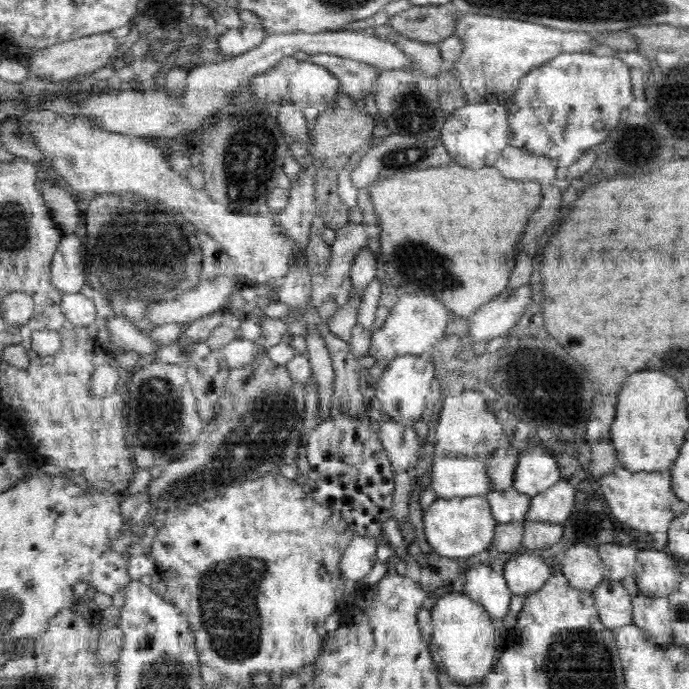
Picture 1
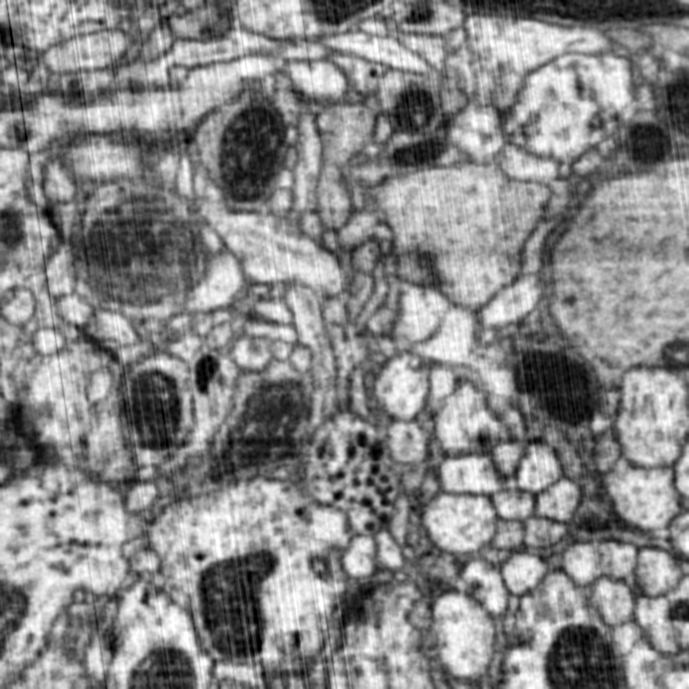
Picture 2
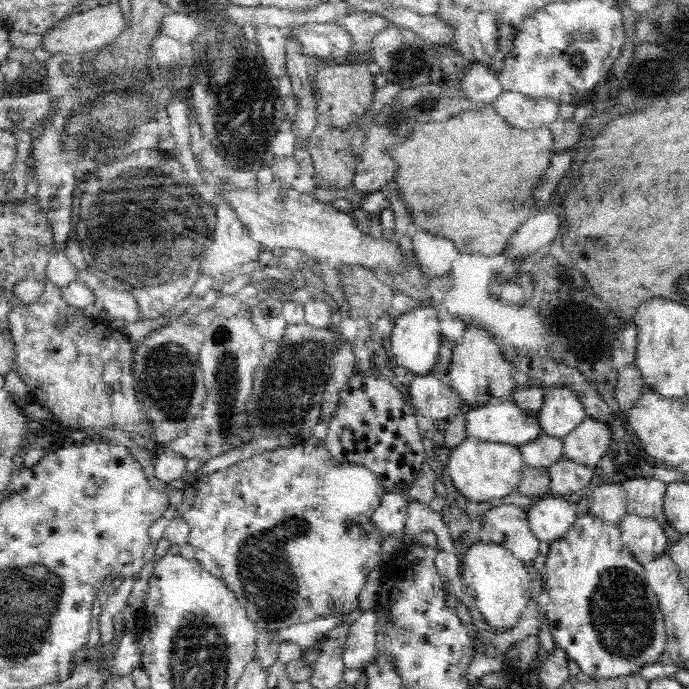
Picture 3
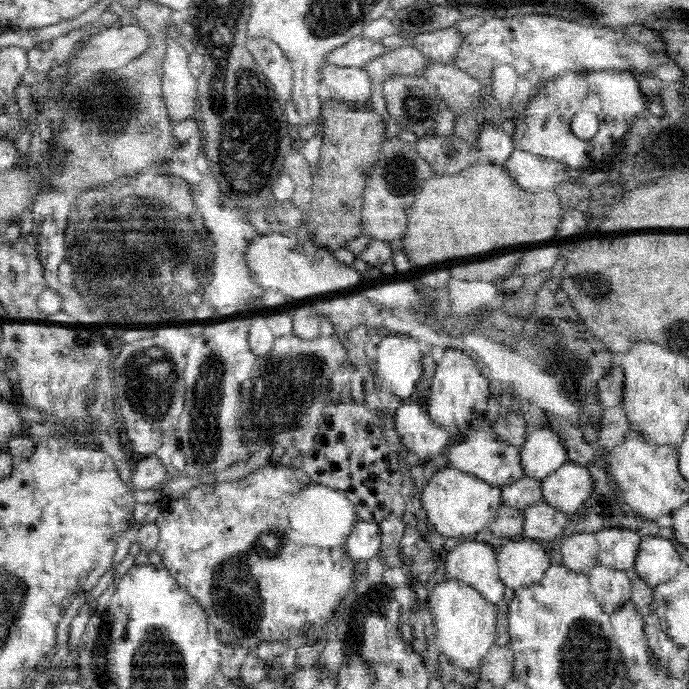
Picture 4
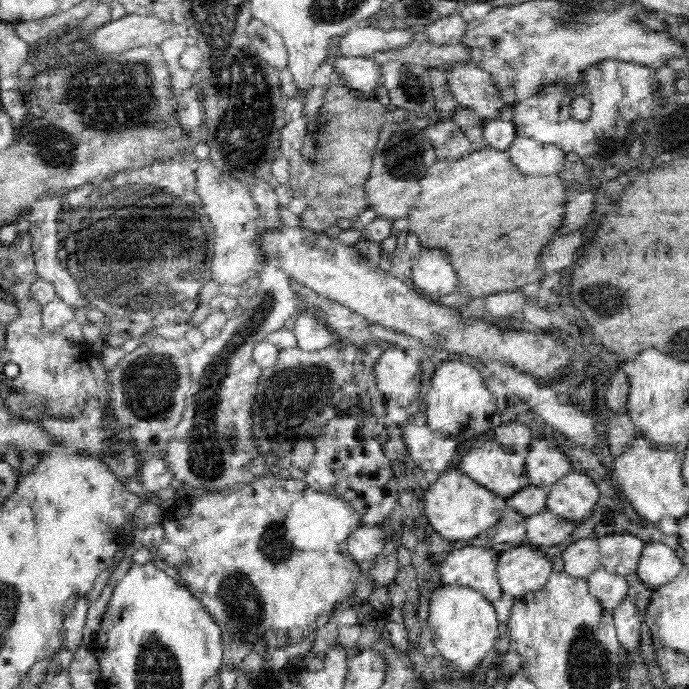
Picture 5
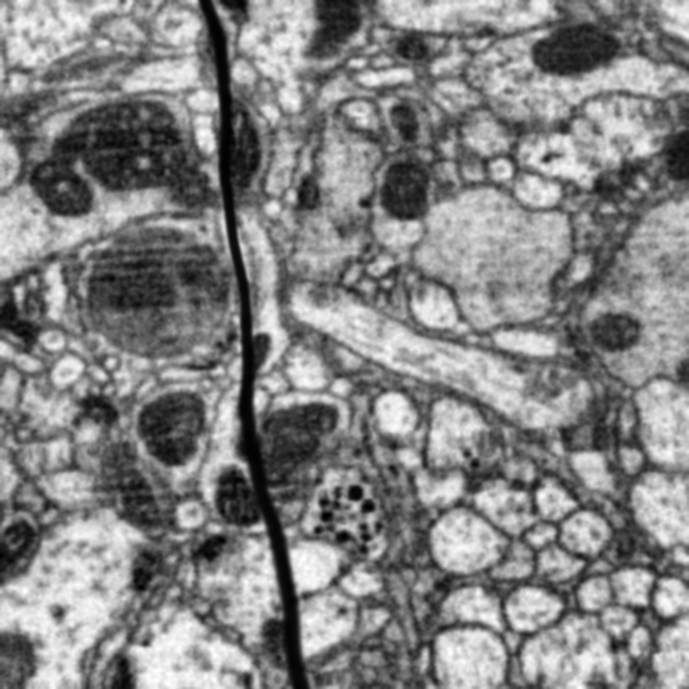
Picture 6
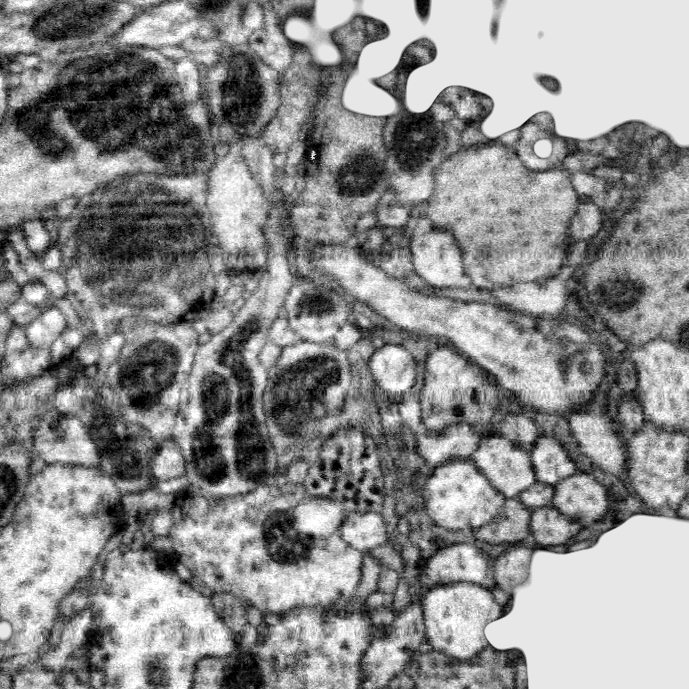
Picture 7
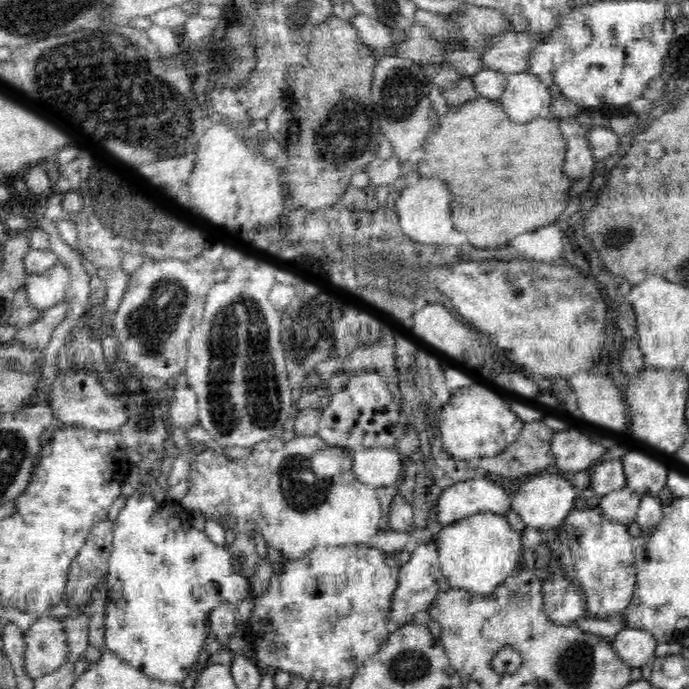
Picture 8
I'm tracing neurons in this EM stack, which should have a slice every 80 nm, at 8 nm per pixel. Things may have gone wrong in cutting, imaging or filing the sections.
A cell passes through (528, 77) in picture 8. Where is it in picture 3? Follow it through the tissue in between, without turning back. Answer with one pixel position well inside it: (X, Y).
(523, 112)

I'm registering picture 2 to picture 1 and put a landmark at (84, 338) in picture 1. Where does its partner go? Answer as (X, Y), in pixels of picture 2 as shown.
(84, 338)

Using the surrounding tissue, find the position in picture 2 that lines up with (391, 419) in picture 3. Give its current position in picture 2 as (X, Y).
(371, 459)

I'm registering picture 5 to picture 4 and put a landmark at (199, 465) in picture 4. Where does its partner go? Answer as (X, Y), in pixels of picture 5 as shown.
(200, 475)

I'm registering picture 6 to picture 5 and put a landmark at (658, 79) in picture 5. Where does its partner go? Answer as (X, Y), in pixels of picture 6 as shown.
(655, 113)

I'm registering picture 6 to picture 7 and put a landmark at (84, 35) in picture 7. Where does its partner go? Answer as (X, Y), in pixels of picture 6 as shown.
(97, 83)

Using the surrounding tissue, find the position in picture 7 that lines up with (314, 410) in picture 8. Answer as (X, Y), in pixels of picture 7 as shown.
(301, 468)

